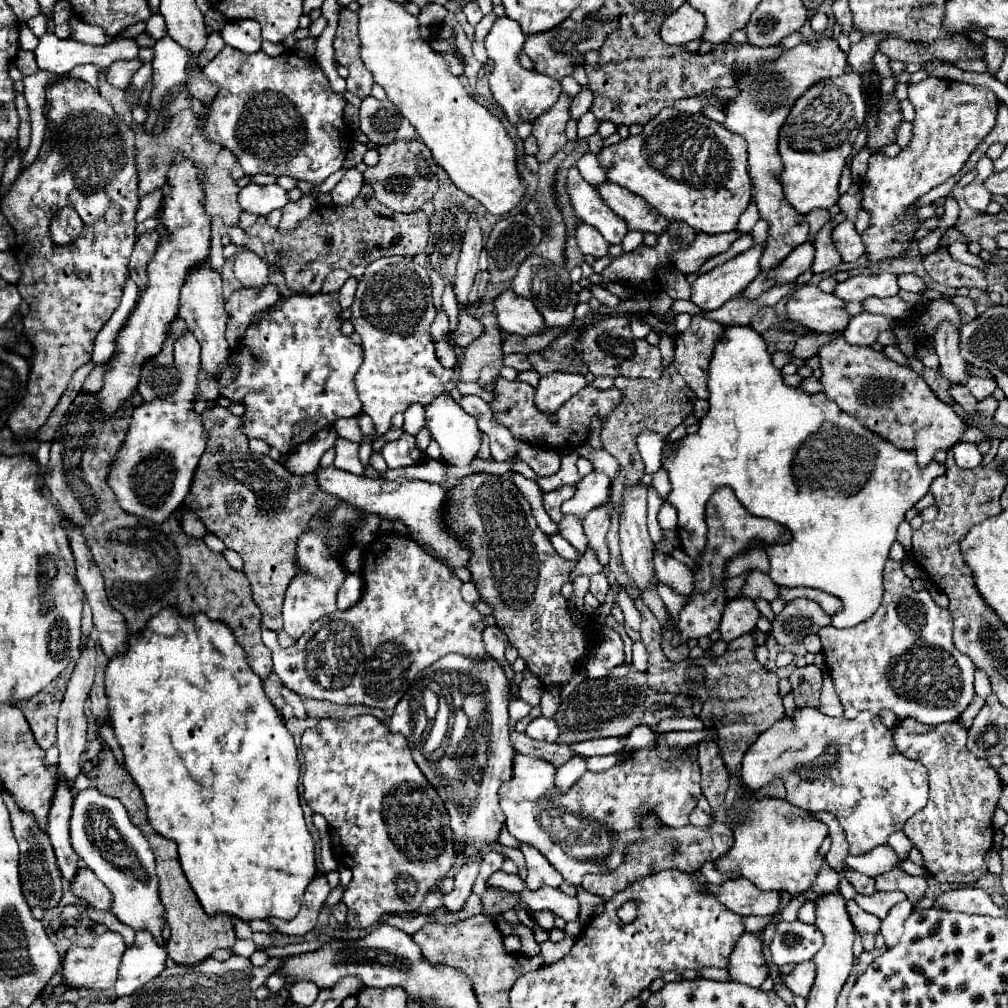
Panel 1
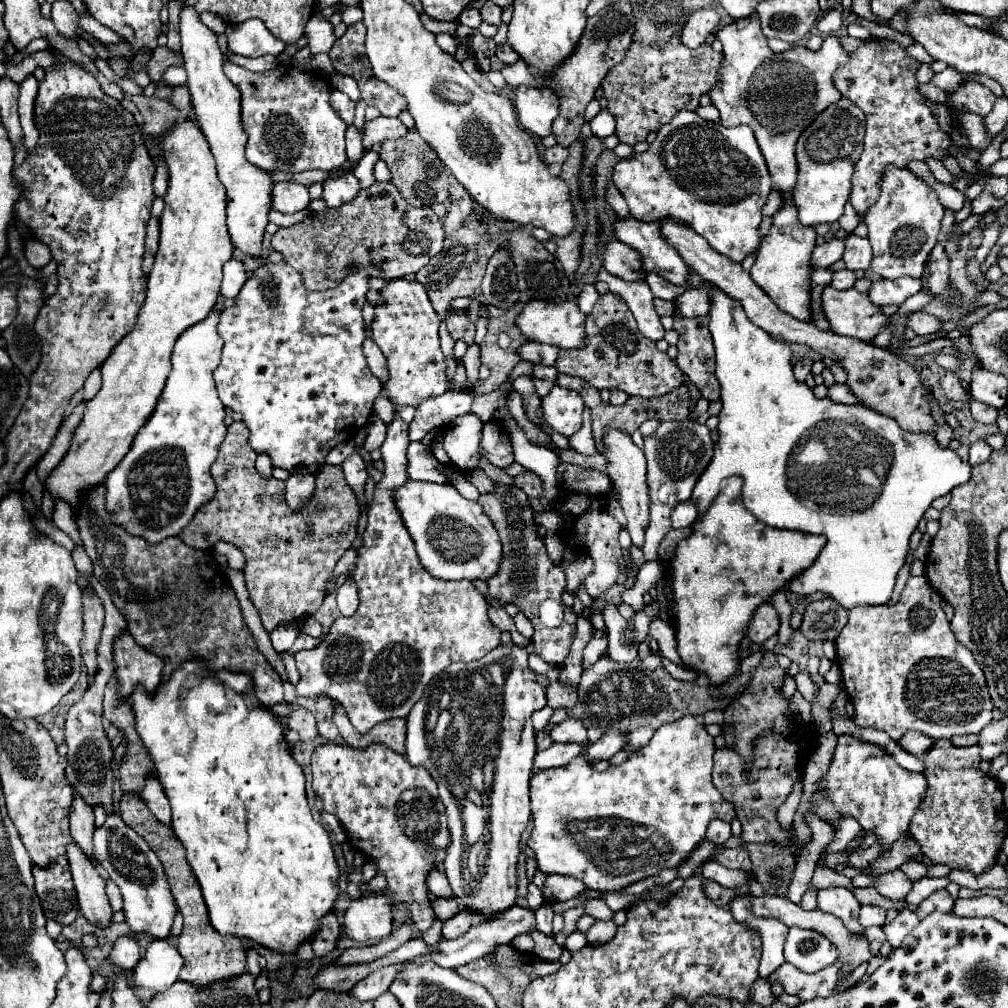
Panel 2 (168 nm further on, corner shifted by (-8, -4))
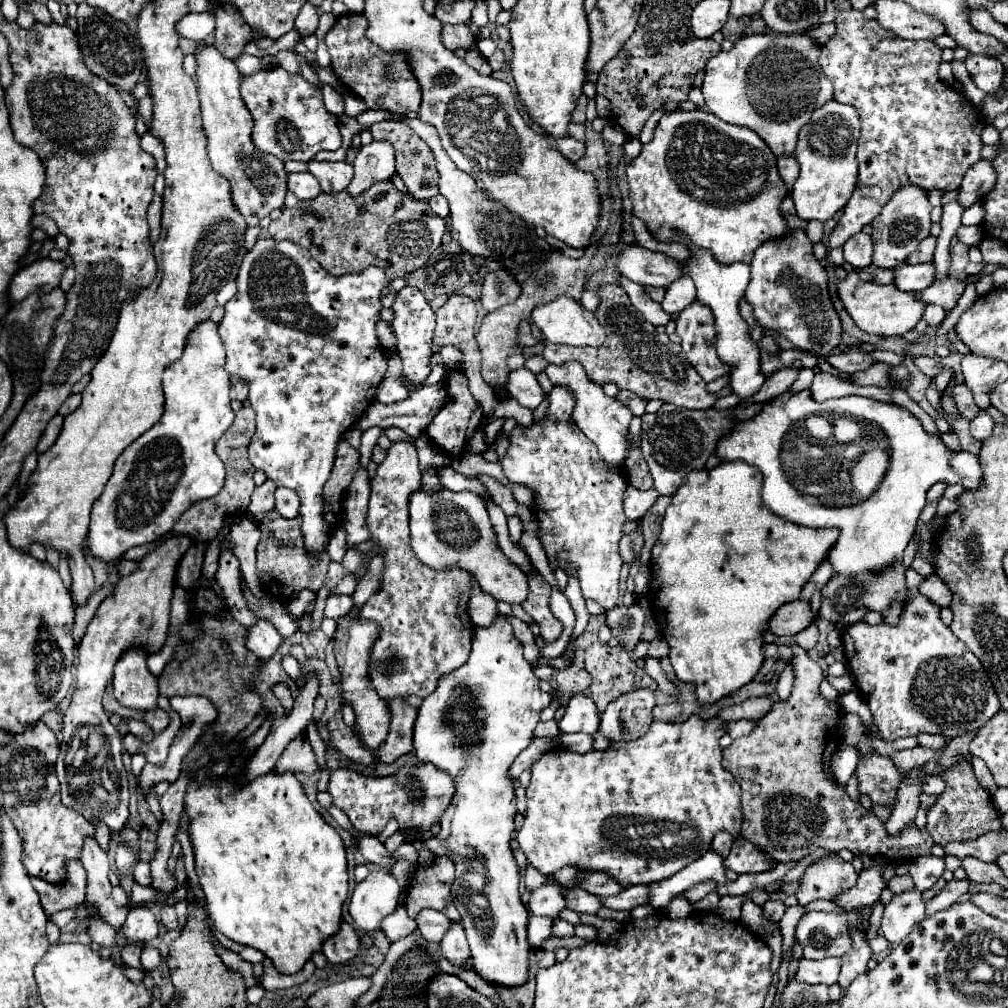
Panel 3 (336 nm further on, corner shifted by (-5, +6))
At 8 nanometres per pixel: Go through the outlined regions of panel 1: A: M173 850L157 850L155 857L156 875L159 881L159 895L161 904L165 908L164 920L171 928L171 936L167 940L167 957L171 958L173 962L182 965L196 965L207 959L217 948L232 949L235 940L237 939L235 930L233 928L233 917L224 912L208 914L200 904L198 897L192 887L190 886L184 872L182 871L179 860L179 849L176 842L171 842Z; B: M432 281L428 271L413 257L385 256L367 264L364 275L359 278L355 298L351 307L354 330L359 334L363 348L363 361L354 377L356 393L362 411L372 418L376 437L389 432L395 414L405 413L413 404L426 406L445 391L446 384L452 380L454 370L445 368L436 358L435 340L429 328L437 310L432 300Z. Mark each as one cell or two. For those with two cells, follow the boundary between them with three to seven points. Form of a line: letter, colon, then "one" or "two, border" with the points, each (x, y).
A: one
B: one

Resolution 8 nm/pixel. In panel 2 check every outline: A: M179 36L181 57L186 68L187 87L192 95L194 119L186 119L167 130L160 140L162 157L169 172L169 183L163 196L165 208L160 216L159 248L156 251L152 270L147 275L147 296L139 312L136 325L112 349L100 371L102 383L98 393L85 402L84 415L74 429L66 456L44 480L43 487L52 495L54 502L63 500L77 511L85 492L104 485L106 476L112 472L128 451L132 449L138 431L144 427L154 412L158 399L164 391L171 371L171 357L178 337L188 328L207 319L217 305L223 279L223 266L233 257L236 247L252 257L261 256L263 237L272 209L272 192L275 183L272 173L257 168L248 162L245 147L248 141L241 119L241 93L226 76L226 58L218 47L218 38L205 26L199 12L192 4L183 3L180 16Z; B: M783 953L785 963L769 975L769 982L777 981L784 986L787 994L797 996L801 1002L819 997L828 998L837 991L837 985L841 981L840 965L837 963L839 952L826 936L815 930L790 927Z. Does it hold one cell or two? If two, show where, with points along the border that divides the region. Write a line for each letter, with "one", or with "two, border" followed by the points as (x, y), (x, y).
A: two, border (194, 119), (207, 140), (214, 158), (215, 173), (226, 191), (224, 219), (235, 246)
B: two, border (785, 963), (791, 963), (802, 971), (807, 972), (818, 971), (827, 965), (836, 963)

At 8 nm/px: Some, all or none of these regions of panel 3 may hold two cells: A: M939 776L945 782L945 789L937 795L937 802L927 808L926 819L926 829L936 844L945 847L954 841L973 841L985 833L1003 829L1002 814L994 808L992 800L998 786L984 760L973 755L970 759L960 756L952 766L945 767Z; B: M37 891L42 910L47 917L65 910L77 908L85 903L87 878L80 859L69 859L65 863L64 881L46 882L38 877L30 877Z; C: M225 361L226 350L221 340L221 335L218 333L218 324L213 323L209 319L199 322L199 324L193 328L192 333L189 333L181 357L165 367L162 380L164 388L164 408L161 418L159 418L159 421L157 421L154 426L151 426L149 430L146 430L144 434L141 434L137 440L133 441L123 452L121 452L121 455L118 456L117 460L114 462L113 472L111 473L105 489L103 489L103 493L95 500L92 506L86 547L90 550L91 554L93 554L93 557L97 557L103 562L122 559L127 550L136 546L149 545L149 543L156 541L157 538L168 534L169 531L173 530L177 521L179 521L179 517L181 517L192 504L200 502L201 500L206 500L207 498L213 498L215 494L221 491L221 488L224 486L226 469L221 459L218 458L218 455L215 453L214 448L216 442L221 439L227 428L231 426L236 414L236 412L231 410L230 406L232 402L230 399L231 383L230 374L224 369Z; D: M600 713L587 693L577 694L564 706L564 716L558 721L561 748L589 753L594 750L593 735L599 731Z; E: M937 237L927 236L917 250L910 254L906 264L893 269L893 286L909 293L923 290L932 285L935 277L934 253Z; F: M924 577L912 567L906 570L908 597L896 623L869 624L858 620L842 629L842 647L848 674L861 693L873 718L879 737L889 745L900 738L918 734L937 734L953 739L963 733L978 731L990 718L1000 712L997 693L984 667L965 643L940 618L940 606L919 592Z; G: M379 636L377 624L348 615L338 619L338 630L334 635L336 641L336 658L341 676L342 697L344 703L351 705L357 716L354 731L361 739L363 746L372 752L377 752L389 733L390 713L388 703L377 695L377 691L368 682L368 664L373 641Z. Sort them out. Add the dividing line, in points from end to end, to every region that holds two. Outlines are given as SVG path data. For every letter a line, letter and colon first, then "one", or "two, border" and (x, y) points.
A: two, border (970, 759), (969, 762), (976, 781), (991, 796)
B: one
C: one
D: two, border (560, 733), (584, 732), (592, 735)
E: two, border (906, 263), (929, 263), (933, 265)
F: one
G: one

